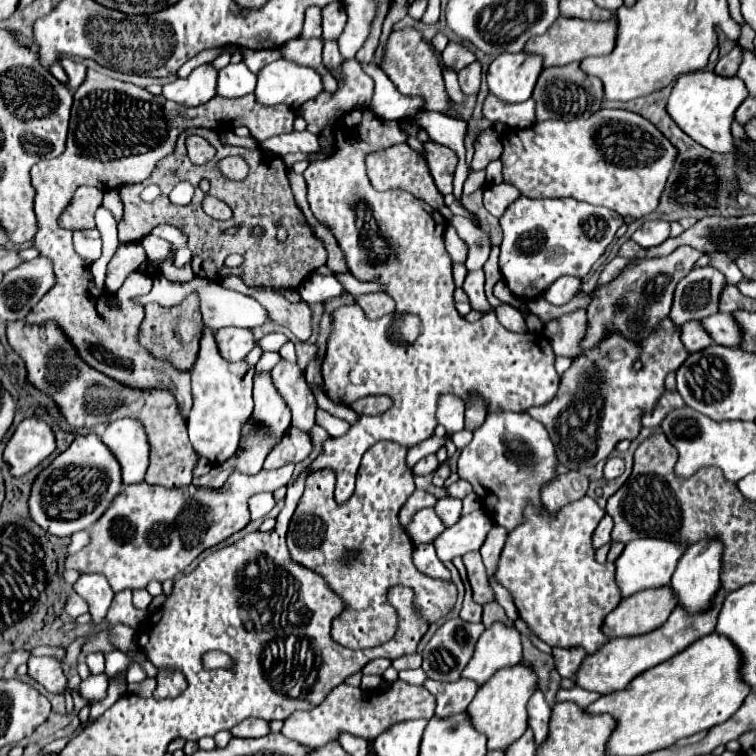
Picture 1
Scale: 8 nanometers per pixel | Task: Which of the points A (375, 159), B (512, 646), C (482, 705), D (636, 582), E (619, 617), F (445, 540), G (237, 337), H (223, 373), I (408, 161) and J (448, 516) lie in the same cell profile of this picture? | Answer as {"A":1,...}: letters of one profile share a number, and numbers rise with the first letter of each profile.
{"A":1,"B":2,"C":3,"D":4,"E":5,"F":6,"G":7,"H":8,"I":1,"J":9}

